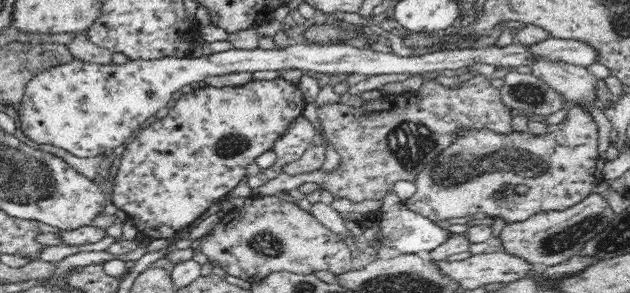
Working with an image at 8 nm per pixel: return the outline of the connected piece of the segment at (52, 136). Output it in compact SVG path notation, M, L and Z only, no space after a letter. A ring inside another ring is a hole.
M551 37L535 45L513 43L504 47L487 47L478 50L445 50L413 56L398 56L382 45L362 49L348 43L312 45L293 42L284 50L227 50L199 58L165 57L155 60L130 60L119 63L88 63L78 59L57 65L36 74L27 84L23 98L18 102L17 133L35 146L47 144L63 148L79 158L95 158L121 146L141 122L153 116L171 100L173 92L183 86L205 80L207 76L221 76L232 72L280 72L302 70L311 75L338 74L429 74L444 68L455 70L480 62L485 64L517 66L528 65L531 58L555 60L577 66L593 66L600 62L600 51L593 45L575 39Z

